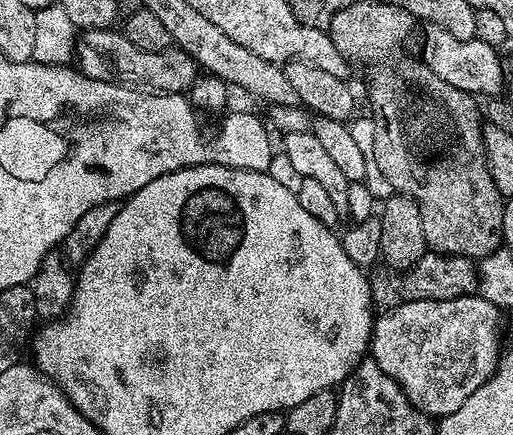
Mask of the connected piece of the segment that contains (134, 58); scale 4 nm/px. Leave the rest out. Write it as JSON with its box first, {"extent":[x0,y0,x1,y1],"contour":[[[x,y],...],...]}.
{"extent":[75,28,199,94],"contour":[[[117,28],[80,31],[75,66],[88,78],[163,94],[185,94],[199,77],[198,64],[187,52],[178,48],[147,52],[139,48],[139,44],[131,44],[131,40],[127,40],[127,36]]]}

